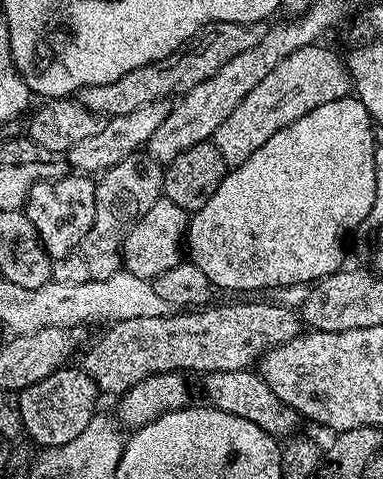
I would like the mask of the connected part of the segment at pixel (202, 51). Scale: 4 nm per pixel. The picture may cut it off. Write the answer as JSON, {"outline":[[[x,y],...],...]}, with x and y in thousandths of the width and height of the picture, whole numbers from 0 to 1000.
{"outline":[[[564,46],[546,50],[525,58],[488,92],[478,92],[473,100],[439,113],[439,121],[418,121],[386,138],[366,138],[303,163],[303,171],[206,184],[198,207],[230,230],[279,246],[313,238],[345,238],[345,230],[366,230],[366,221],[410,209],[444,209],[467,196],[483,196],[501,180],[522,180],[522,171],[554,163],[554,154],[564,154],[574,138],[606,129],[616,113],[637,113],[637,104],[668,96],[668,88],[689,79],[695,63],[692,48]]]}

